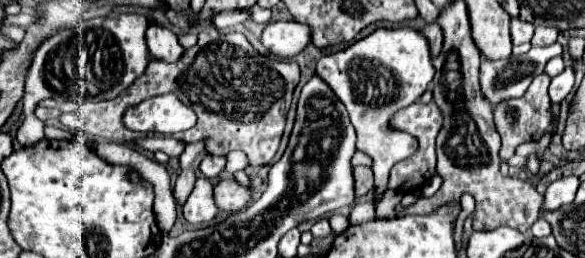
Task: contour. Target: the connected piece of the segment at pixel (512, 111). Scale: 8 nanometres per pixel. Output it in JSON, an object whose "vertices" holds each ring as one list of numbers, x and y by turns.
{"vertices":[[537,75,533,79,533,83,529,85,529,89,525,91,523,97,519,99,509,99,509,101,501,101,497,105,493,105,493,117,495,117,495,127,501,135,501,151,499,157,503,161,507,161,515,147,525,143,525,141,539,141,541,135,551,127,551,99,547,95,547,87,549,87,549,75]]}

